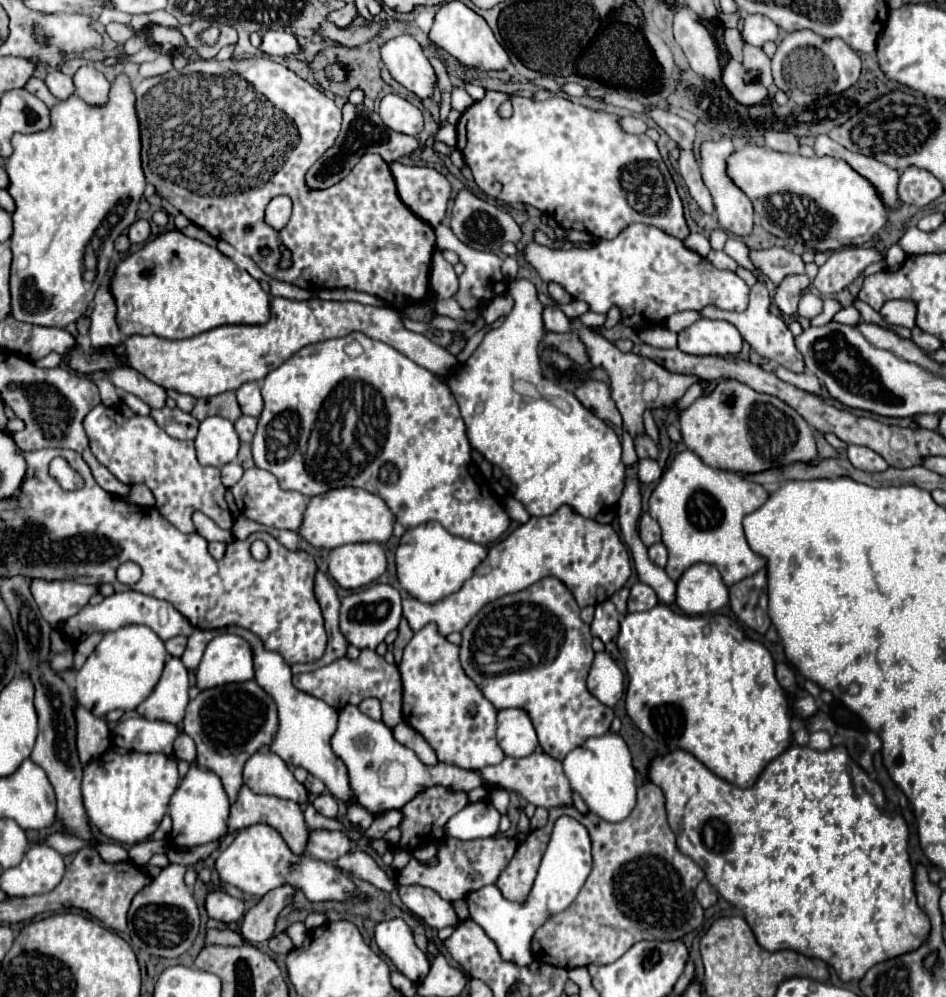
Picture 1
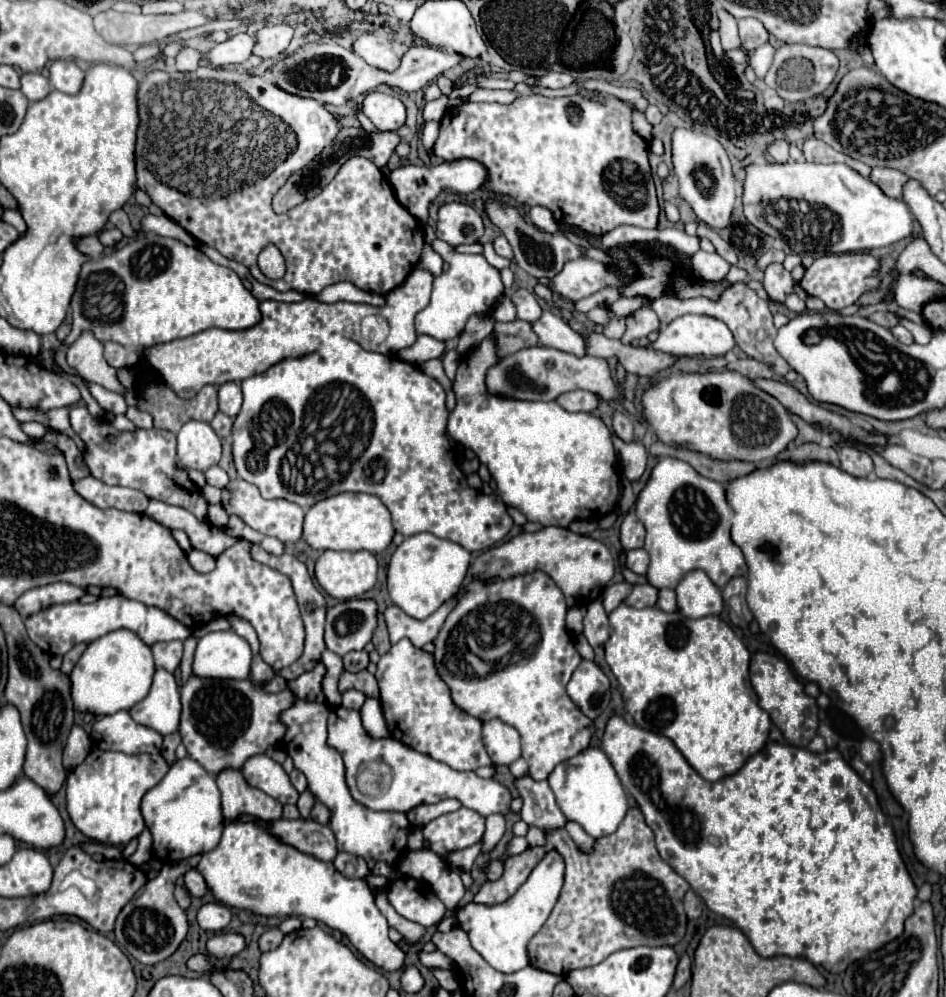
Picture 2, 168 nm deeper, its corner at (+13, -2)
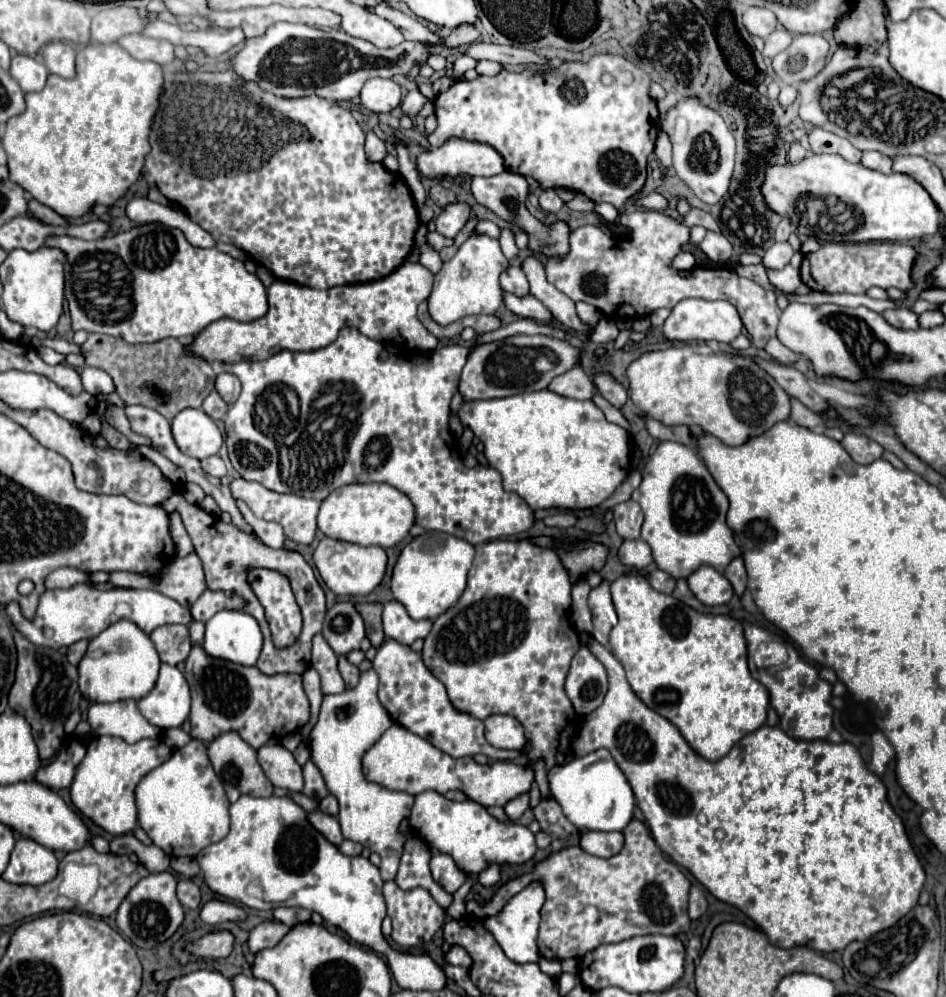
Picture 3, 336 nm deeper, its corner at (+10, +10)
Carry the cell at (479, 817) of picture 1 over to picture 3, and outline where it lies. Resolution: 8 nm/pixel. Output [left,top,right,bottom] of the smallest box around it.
[411,792,537,872]

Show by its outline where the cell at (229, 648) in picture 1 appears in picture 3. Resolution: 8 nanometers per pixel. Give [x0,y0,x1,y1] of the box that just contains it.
[203,610,263,666]

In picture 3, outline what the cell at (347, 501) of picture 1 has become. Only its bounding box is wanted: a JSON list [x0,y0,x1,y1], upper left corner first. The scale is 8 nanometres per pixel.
[317,484,415,548]

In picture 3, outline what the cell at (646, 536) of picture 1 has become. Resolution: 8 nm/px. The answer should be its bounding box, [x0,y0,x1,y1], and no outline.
[613,500,643,538]

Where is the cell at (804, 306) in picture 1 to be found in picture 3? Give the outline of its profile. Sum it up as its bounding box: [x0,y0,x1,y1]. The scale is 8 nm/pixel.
[767,264,801,292]

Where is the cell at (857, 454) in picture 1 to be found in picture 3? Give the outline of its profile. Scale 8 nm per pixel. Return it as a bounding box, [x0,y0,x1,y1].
[841,432,883,464]

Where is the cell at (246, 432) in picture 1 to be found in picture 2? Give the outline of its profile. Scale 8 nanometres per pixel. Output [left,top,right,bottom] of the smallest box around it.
[210,412,232,438]

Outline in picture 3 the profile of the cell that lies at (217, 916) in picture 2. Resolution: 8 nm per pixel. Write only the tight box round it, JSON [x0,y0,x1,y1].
[201,900,245,924]

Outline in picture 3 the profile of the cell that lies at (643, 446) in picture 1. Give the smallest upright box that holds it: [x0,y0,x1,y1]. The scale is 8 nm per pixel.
[595,374,629,408]

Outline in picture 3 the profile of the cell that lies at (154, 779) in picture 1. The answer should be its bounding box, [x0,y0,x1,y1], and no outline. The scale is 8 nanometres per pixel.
[71,736,173,836]

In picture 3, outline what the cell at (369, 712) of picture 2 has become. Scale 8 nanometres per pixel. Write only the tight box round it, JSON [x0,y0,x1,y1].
[311,668,413,880]

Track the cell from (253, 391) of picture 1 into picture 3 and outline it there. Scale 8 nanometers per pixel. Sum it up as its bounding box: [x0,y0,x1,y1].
[215,372,241,404]

